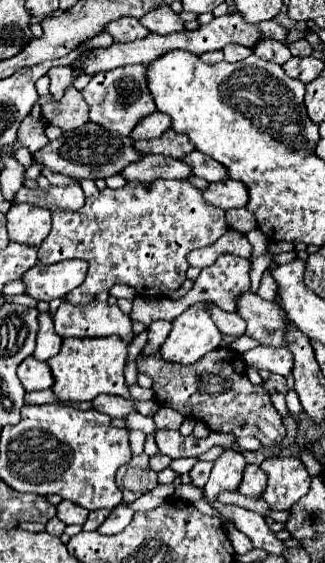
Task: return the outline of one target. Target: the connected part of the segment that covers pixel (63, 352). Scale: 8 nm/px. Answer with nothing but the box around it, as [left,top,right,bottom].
[48,336,134,403]

